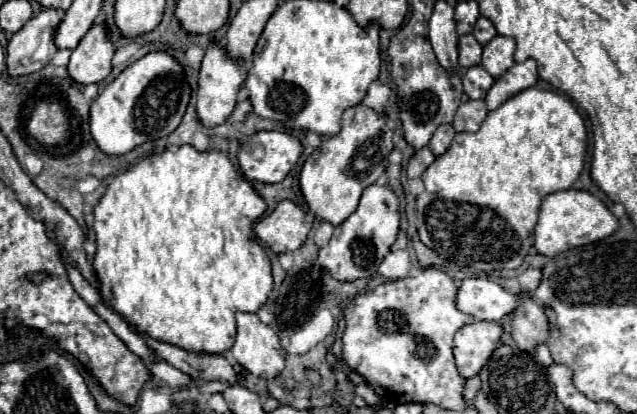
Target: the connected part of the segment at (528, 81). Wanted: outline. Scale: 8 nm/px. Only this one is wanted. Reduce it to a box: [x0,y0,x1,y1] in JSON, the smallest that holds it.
[485,59,539,111]

